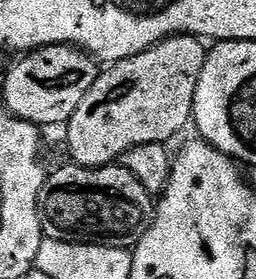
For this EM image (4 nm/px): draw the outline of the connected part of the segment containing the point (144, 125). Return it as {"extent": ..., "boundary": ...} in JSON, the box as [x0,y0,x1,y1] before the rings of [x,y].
{"extent":[67,36,209,168],"boundary":[[[172,36],[169,40],[158,42],[153,48],[147,48],[142,54],[131,56],[125,60],[120,60],[117,64],[111,65],[108,72],[101,71],[97,75],[94,86],[90,86],[90,90],[86,90],[86,98],[82,98],[82,102],[78,102],[78,110],[74,110],[74,114],[68,119],[67,127],[72,128],[72,137],[68,140],[68,152],[71,163],[79,164],[81,168],[104,168],[107,164],[117,163],[130,150],[134,150],[138,146],[146,146],[147,144],[163,144],[167,145],[168,140],[172,140],[184,127],[189,127],[192,120],[192,107],[194,106],[194,94],[198,90],[198,78],[202,74],[202,66],[206,62],[209,49],[204,48],[205,41],[198,36]]]}

